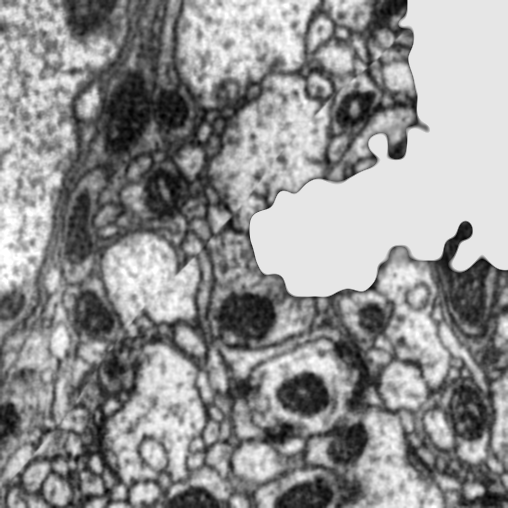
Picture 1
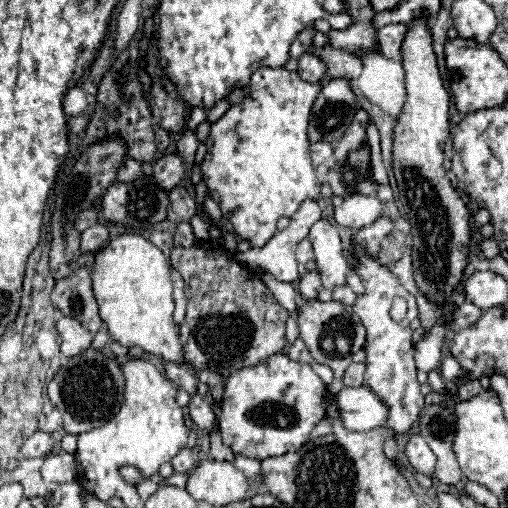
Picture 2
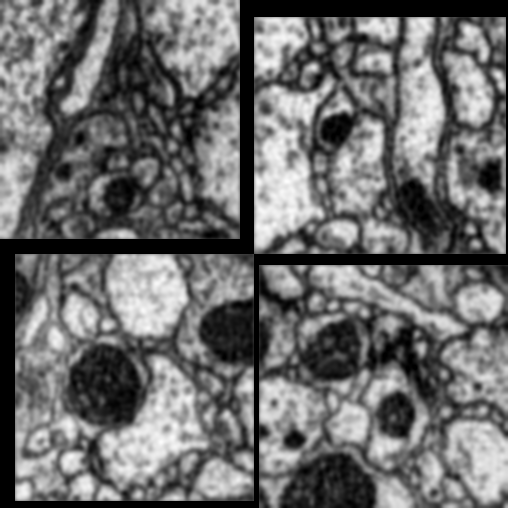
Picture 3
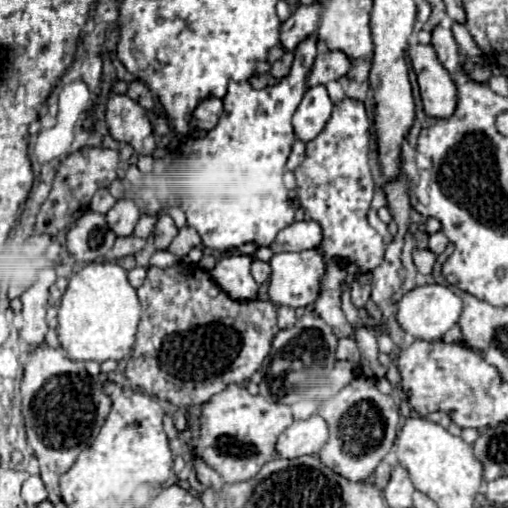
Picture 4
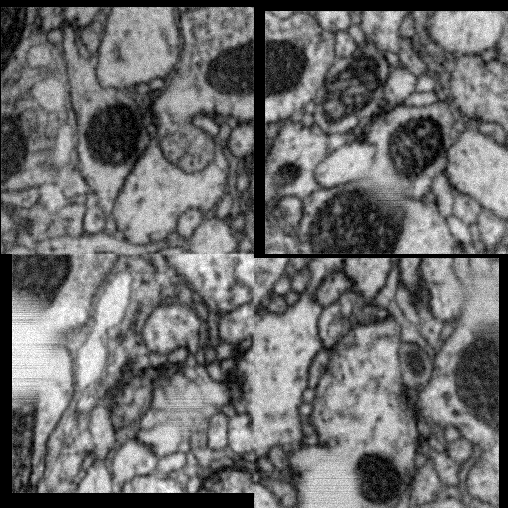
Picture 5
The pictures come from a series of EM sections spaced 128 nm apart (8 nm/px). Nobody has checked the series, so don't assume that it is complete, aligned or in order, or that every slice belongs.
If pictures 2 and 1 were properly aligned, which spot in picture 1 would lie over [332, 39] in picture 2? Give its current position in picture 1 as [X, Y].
[346, 44]

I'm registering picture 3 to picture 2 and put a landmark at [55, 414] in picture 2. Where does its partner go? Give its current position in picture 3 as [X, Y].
[70, 406]

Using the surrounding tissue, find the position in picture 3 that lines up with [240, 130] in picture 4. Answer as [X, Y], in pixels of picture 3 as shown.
[267, 131]

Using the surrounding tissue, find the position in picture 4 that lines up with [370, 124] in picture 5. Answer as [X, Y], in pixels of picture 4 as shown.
[311, 410]

